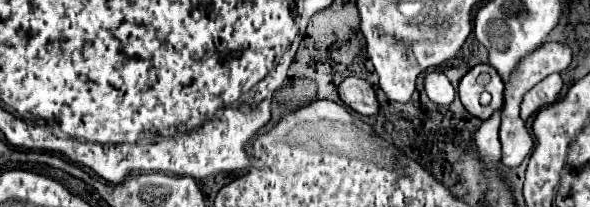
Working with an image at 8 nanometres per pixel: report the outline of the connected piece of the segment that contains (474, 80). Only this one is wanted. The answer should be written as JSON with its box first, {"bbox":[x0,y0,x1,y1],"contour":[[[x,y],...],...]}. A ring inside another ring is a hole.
{"bbox":[459,63,503,121],"contour":[[[487,63],[475,65],[459,81],[459,99],[469,115],[481,121],[489,119],[495,111],[503,107],[503,81],[499,79],[499,73]],[[483,91],[489,91],[493,95],[493,103],[489,107],[481,107],[479,103],[479,95]]]}

